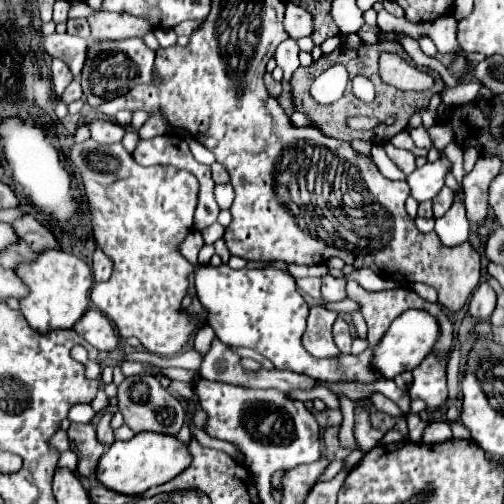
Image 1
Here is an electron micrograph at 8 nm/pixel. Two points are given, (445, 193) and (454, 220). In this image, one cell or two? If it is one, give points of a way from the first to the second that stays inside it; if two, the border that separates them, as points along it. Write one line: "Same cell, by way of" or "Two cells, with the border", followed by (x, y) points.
Two cells, with the border (436, 219), (439, 219), (441, 218), (441, 216), (444, 216), (447, 213), (447, 210), (451, 208), (452, 203), (454, 202), (454, 191)

